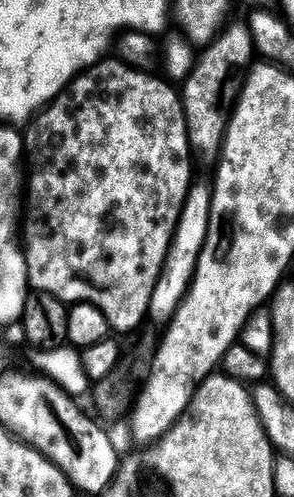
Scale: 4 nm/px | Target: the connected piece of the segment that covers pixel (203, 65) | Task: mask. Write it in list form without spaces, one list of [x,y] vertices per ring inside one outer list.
[[[246,24],[227,25],[224,32],[219,33],[218,37],[201,51],[200,57],[194,63],[194,70],[181,91],[182,106],[186,110],[186,123],[190,133],[190,148],[197,157],[199,154],[202,158],[217,159],[221,155],[226,130],[230,127],[230,115],[234,113],[234,107],[242,93],[242,85],[246,83],[246,75],[250,73],[255,62],[254,38],[250,34],[249,25]]]

